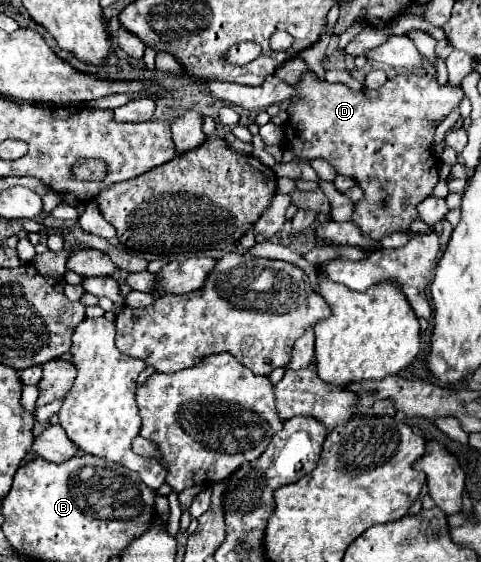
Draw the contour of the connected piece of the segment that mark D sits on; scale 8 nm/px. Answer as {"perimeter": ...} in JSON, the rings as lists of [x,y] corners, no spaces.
{"perimeter":[[[313,72],[303,74],[297,84],[287,84],[277,74],[271,74],[259,86],[241,86],[233,82],[203,82],[201,90],[211,98],[252,111],[259,111],[273,103],[287,100],[289,119],[285,124],[285,138],[287,138],[285,148],[291,148],[291,152],[299,160],[313,160],[313,158],[327,160],[337,170],[337,174],[351,178],[363,190],[363,198],[355,202],[351,222],[361,230],[363,236],[373,240],[383,240],[393,232],[407,232],[411,228],[411,222],[419,220],[417,204],[433,192],[439,180],[437,174],[439,160],[429,150],[437,122],[441,122],[453,108],[457,108],[459,100],[463,98],[461,88],[451,88],[449,84],[439,86],[435,76],[419,76],[419,74],[401,74],[387,80],[377,90],[363,88],[359,92],[349,90],[343,84],[329,84],[317,78]]]}

